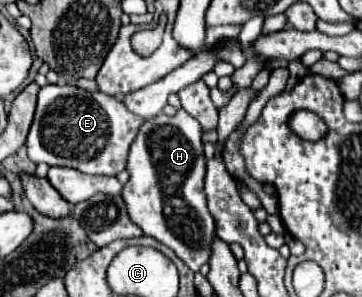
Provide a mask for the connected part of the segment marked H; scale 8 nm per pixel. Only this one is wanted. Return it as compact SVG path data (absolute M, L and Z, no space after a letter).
M182 112L174 116L158 114L146 120L132 140L126 170L130 180L124 184L122 198L132 222L174 250L174 254L192 270L198 272L210 258L210 244L214 238L214 218L206 206L204 172L206 158L202 154L202 128Z

